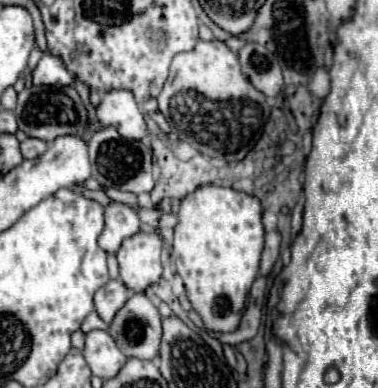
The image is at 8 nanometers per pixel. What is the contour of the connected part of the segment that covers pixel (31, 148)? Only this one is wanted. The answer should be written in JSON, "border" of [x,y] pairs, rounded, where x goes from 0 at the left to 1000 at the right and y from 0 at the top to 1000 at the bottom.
{"border":[[[74,353],[69,363],[53,369],[53,384],[58,384],[58,405],[63,405],[63,410],[90,410],[90,405],[111,399],[111,394],[127,384],[127,374],[122,374],[116,363],[106,363],[106,358]]]}

